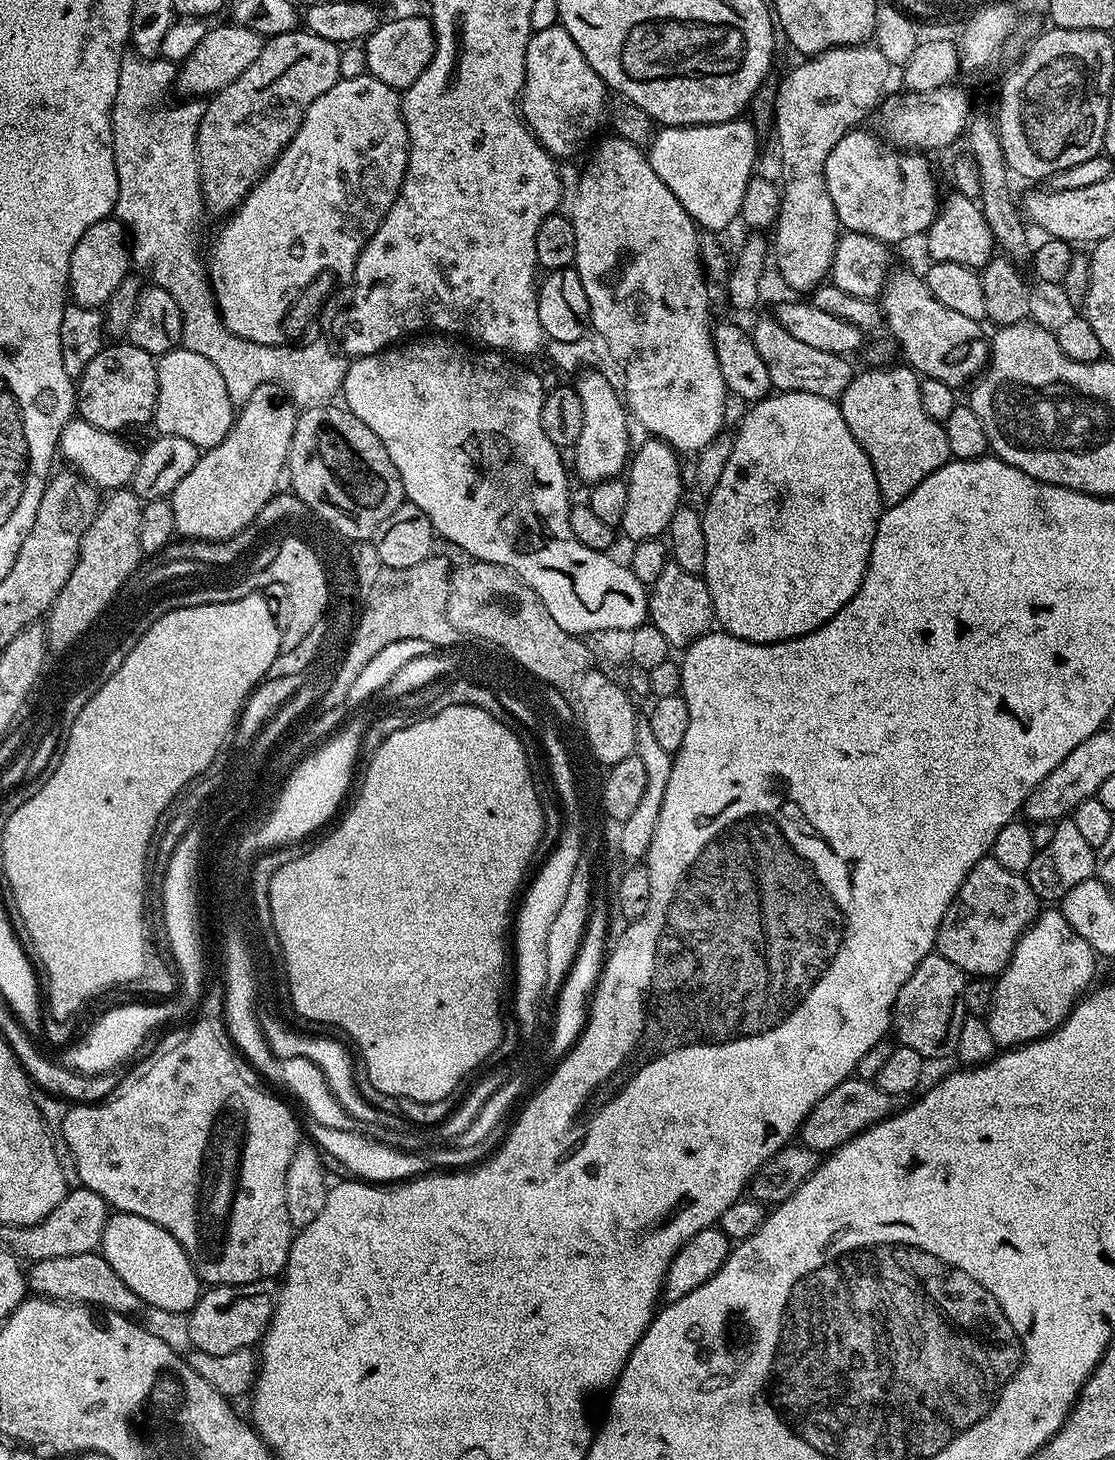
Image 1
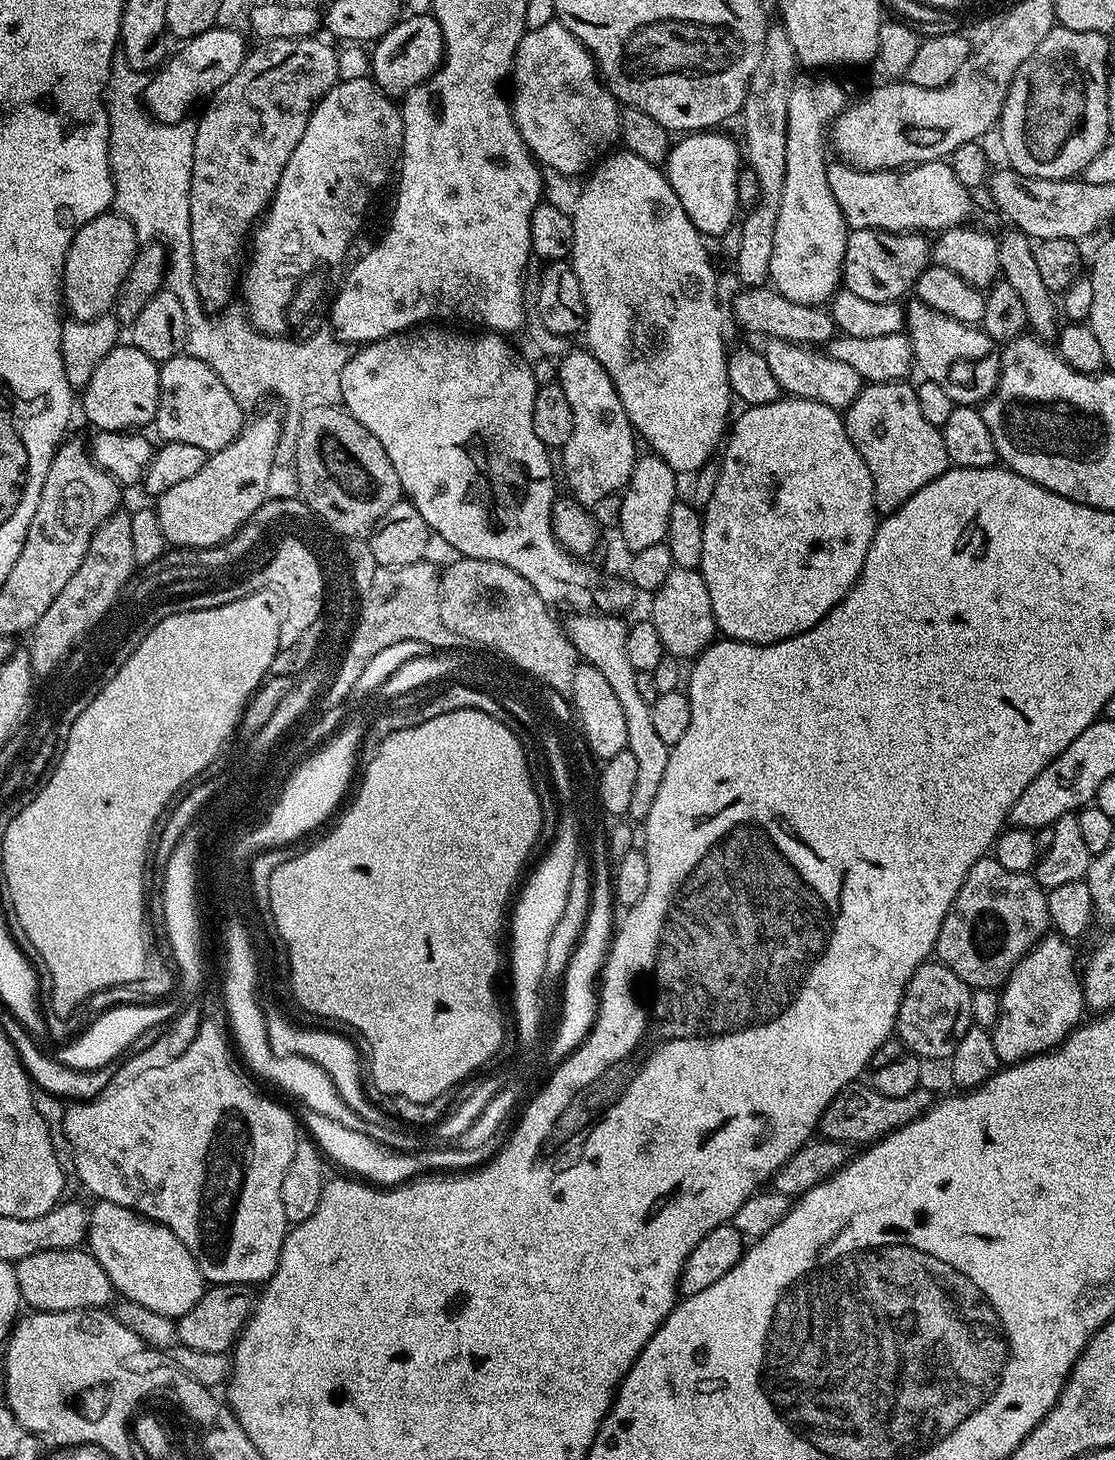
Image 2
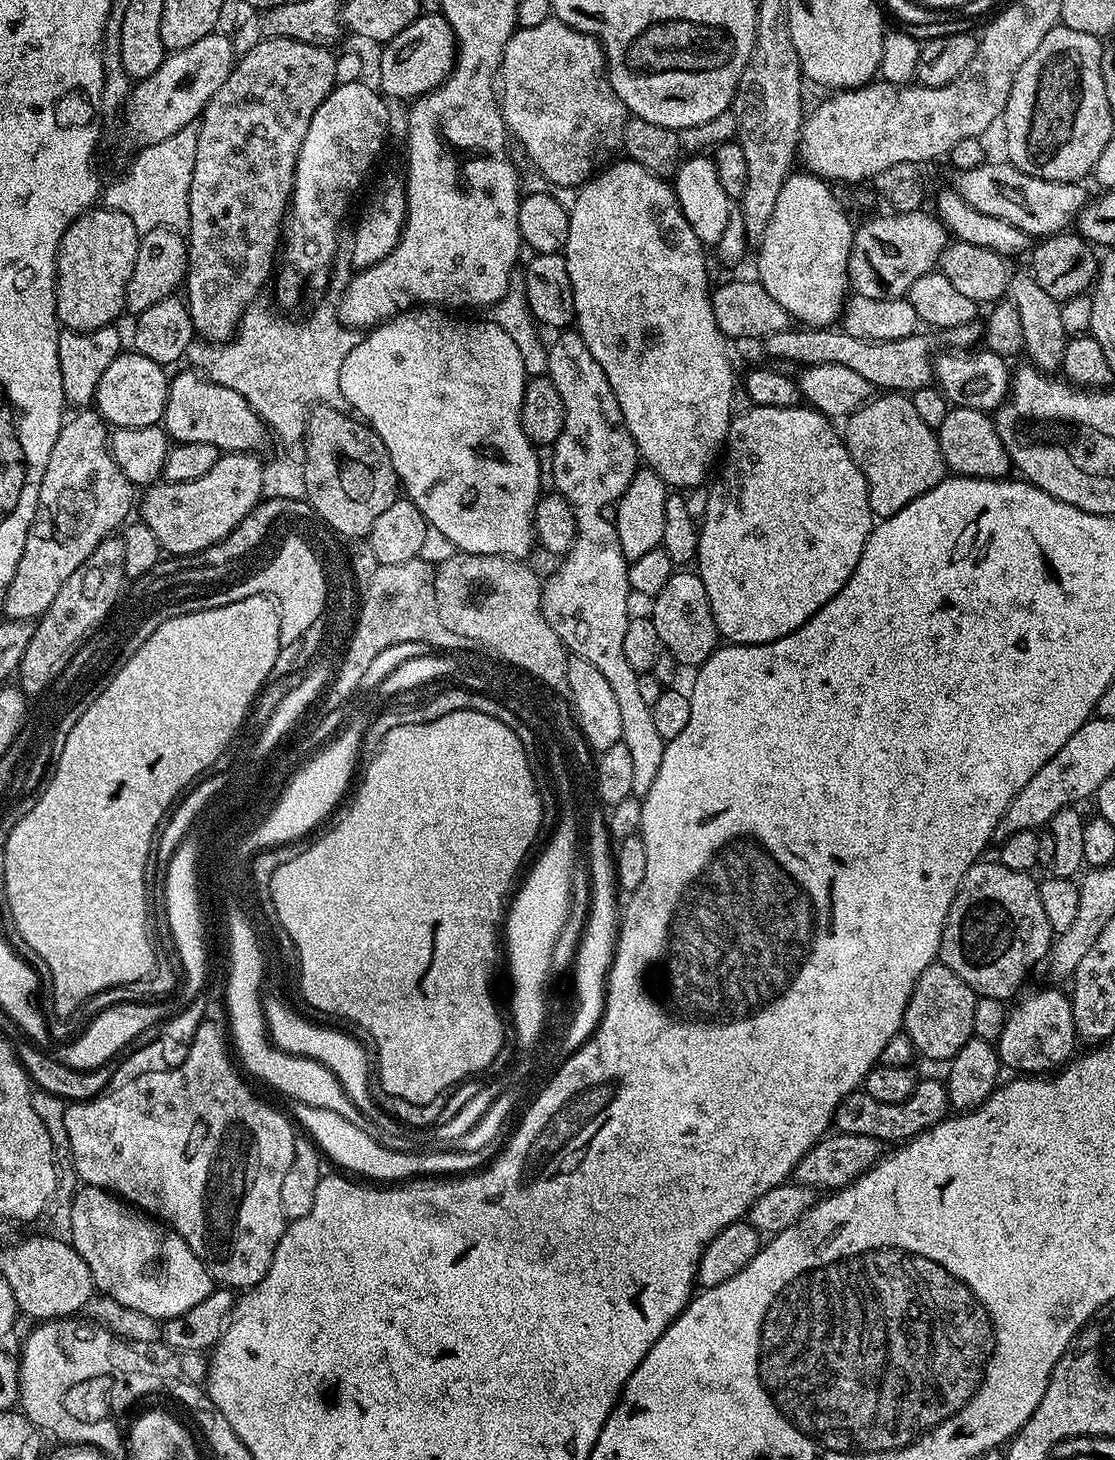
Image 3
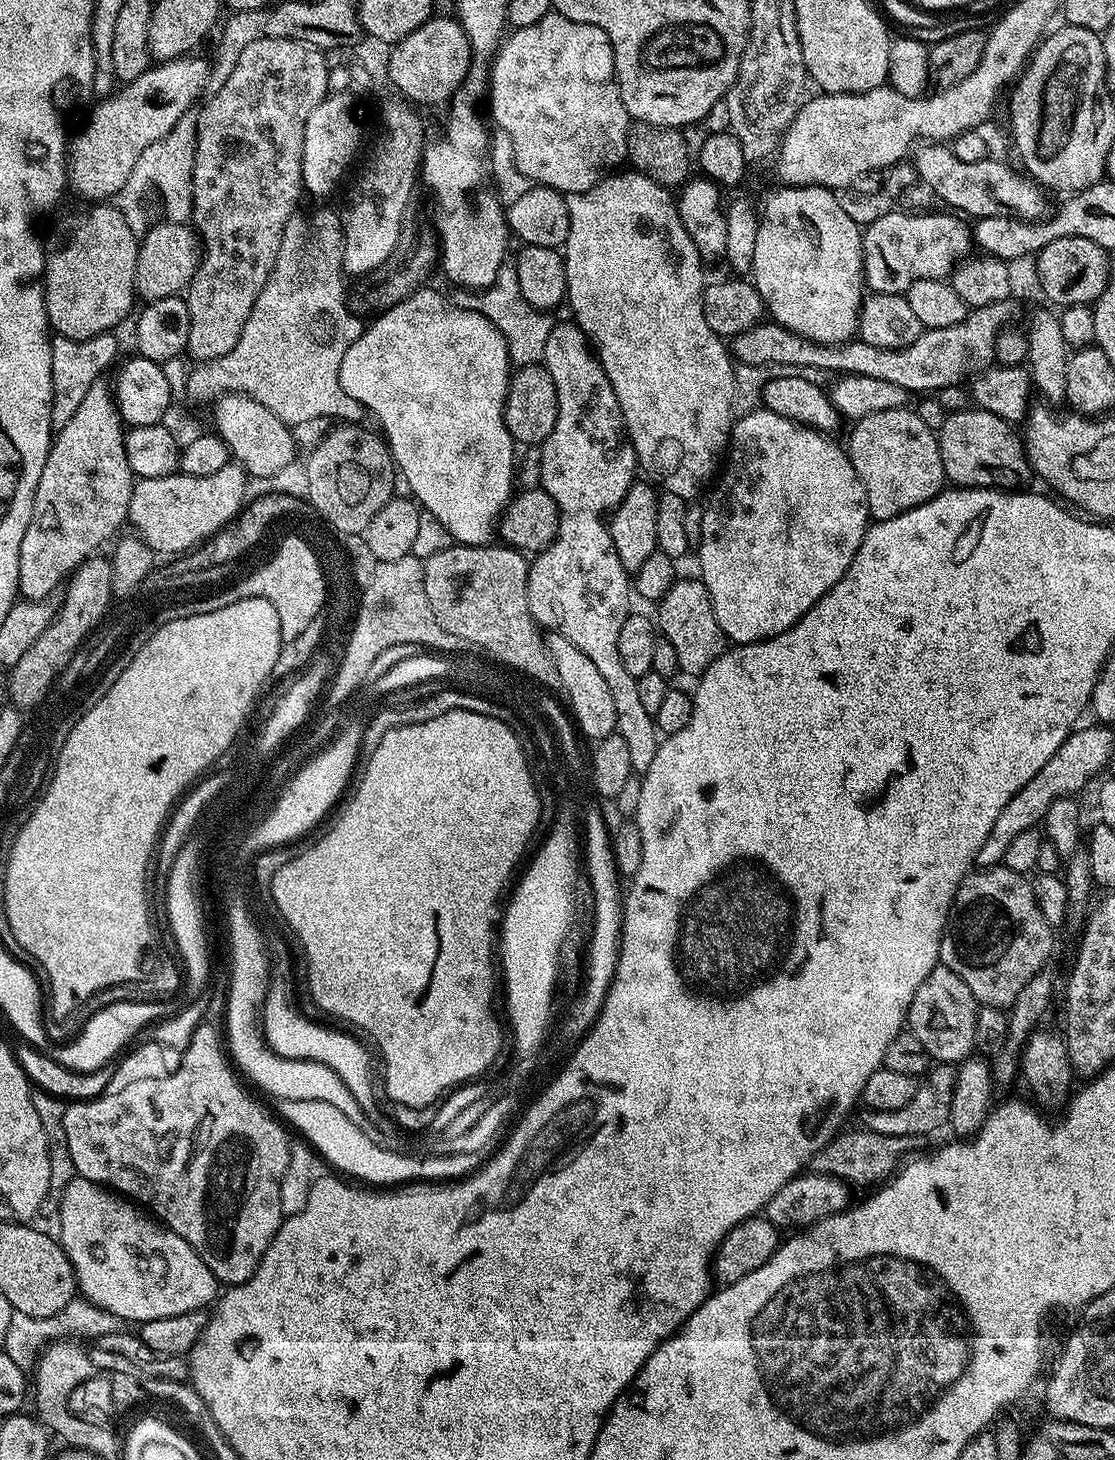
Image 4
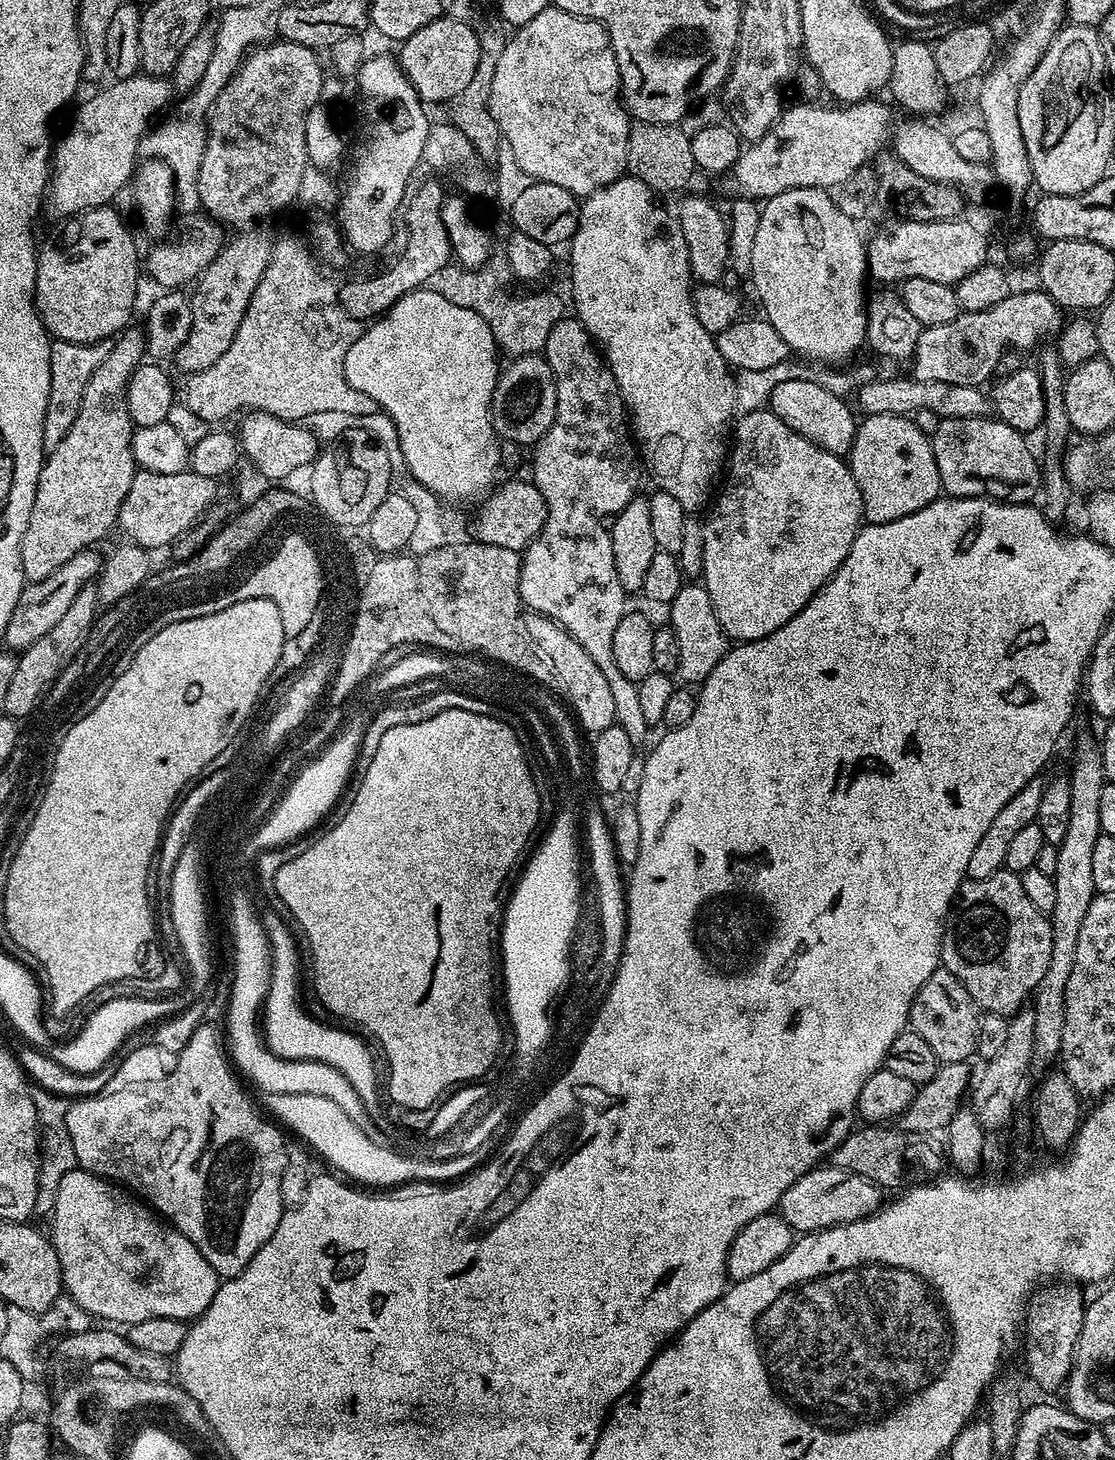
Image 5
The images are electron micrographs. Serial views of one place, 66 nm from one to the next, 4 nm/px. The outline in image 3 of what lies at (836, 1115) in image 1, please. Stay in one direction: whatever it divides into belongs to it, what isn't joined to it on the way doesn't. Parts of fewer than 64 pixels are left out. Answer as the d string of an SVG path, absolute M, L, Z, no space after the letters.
M917 1079L916 1088L906 1098L897 1104L883 1104L878 1098L870 1098L870 1094L863 1090L851 1094L836 1107L834 1128L836 1132L849 1132L850 1134L866 1134L866 1138L874 1138L881 1142L903 1142L920 1135L926 1129L932 1128L949 1115L948 1092L945 1081Z

